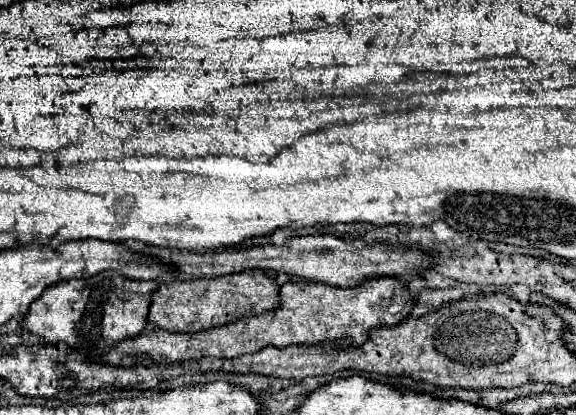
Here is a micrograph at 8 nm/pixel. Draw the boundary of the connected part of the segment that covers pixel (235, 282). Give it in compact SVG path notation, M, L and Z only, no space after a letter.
M244 271L234 275L222 275L214 279L174 279L168 285L160 285L152 293L148 321L168 329L172 333L192 333L210 329L214 325L226 325L242 315L258 315L274 311L280 305L280 287L264 271Z

